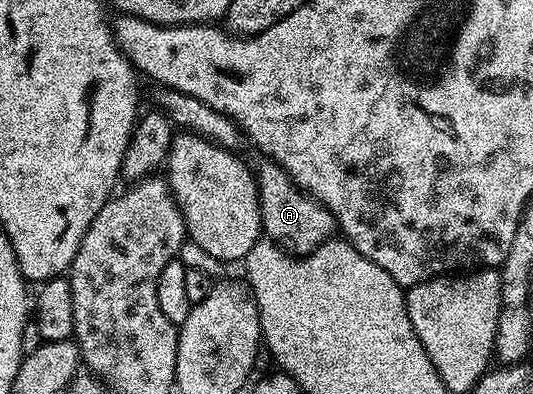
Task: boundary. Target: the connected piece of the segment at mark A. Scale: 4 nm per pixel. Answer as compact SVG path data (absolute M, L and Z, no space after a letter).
M267 158L261 161L260 165L255 165L254 171L256 189L260 195L260 226L263 235L297 258L308 255L333 239L337 227L330 210L301 190L282 166Z

